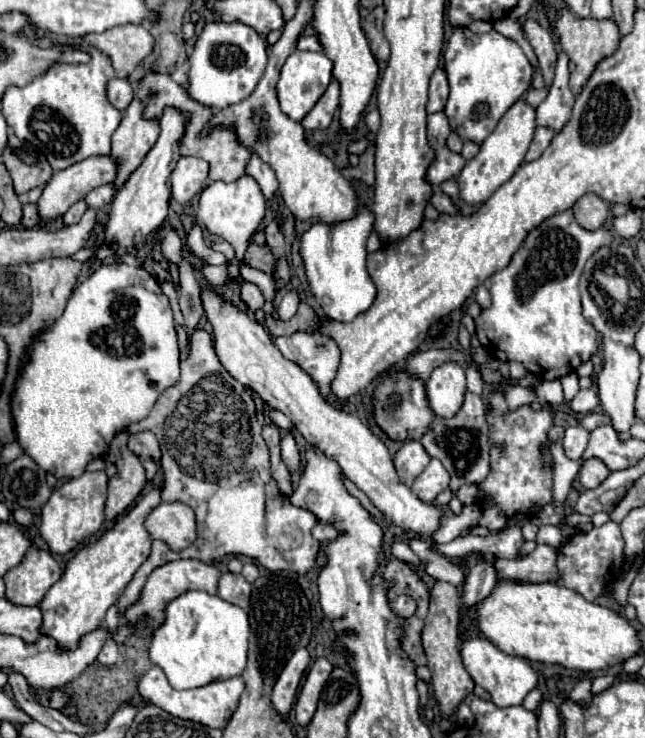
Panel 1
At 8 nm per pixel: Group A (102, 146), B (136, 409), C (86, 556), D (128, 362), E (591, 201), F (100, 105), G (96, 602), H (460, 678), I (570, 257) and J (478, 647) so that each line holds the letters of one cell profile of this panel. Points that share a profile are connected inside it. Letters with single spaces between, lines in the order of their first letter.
A F
B D
C G
E
H
I
J

